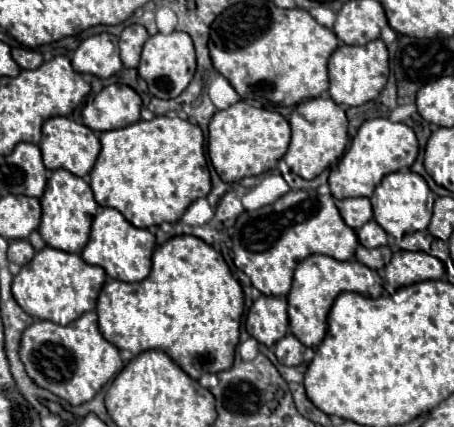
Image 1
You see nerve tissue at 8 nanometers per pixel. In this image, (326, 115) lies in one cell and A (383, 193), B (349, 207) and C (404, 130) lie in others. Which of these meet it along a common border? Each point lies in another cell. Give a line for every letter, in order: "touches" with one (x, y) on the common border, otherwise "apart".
A: apart
B: apart
C: touches (342, 155)

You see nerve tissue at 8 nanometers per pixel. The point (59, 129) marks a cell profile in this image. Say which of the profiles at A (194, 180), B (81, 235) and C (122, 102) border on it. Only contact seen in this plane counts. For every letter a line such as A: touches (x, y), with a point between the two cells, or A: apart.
A: touches (97, 156)
B: touches (69, 171)
C: touches (88, 126)

